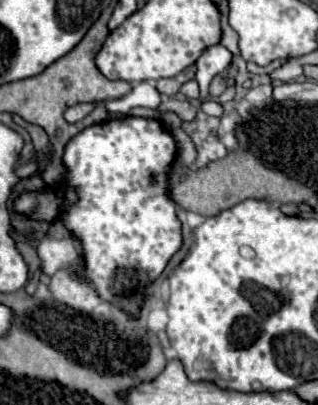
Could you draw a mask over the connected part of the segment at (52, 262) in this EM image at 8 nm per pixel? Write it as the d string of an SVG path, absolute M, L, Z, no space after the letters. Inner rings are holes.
M43 237L39 241L37 253L41 259L41 273L47 277L53 277L57 269L61 269L63 265L71 263L81 255L81 247L75 237L69 237L69 239Z

